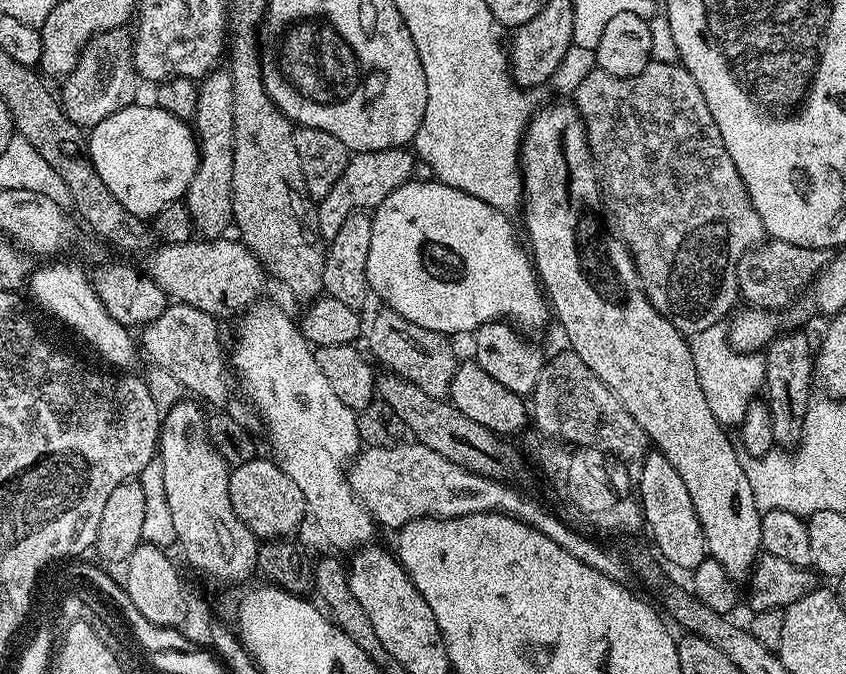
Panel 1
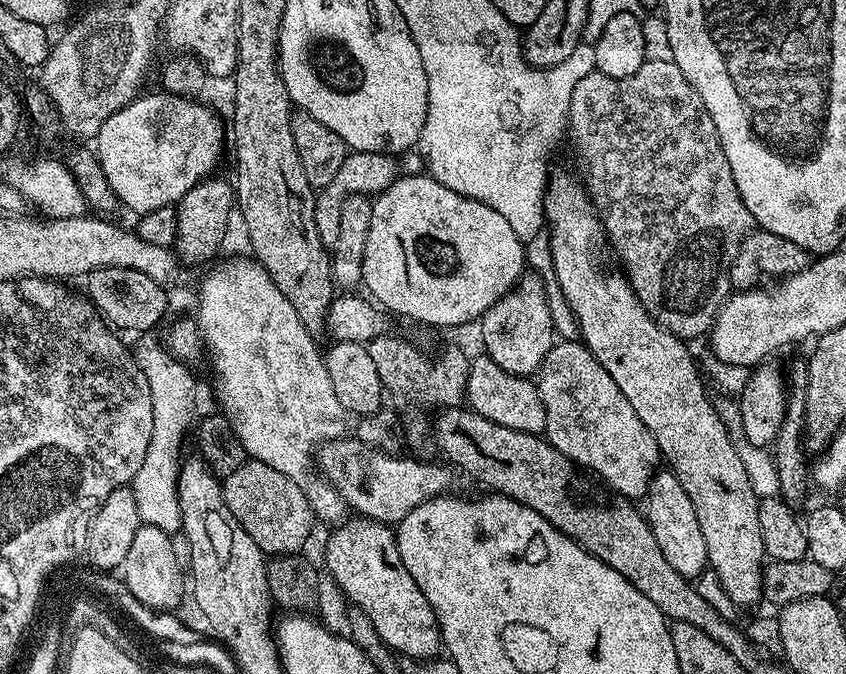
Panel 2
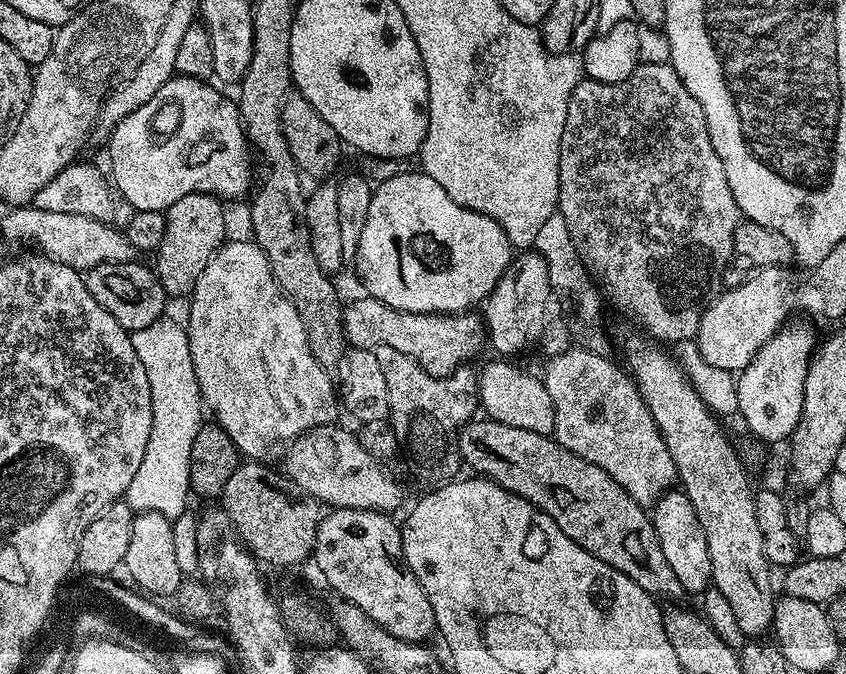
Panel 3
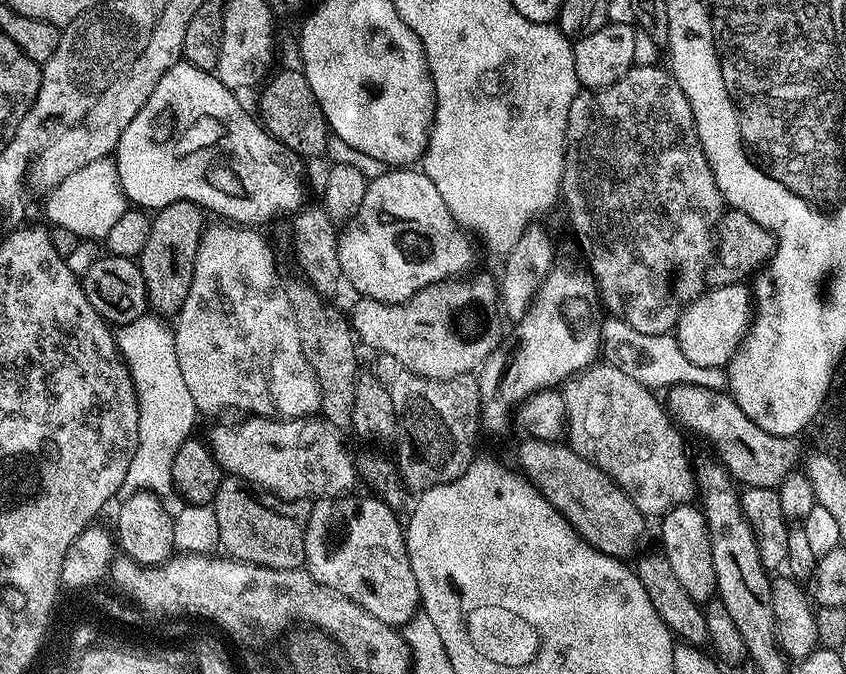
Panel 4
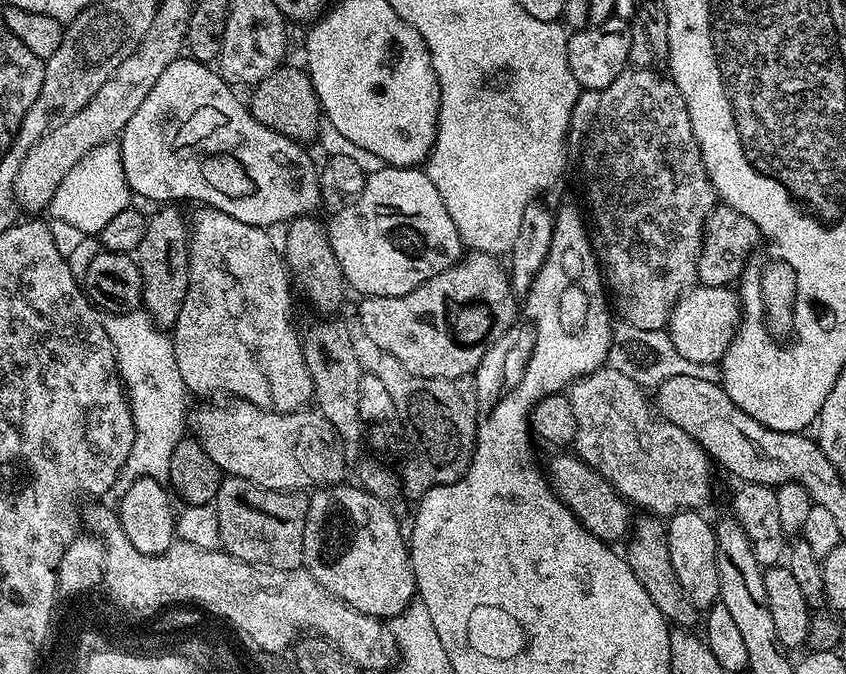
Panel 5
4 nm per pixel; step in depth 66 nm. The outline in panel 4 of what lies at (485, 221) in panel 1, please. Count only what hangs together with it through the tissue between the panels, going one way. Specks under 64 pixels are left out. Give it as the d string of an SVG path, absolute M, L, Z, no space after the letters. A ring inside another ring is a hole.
M386 170L376 180L369 180L368 193L366 198L362 198L360 215L352 220L352 223L339 235L340 237L340 271L343 279L352 283L352 288L361 297L369 300L377 300L383 304L405 304L412 296L416 296L423 288L428 288L431 284L442 284L453 278L463 277L464 271L472 264L472 244L468 241L469 233L461 228L458 221L446 210L446 202L442 202L442 194L438 194L434 182L430 182L423 170Z

